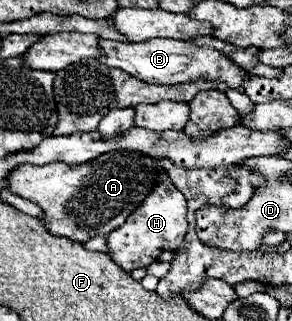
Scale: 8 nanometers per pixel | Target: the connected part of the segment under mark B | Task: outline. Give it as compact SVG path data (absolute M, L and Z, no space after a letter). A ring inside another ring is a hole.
M100 39L100 57L98 61L108 67L118 67L130 75L134 75L140 81L146 83L160 83L160 85L176 85L186 83L192 79L216 79L226 83L228 87L242 91L242 81L246 77L246 71L240 71L240 67L234 67L230 59L226 59L220 51L198 47L190 41L178 41L178 39L148 39L140 43L124 43L124 41L106 41Z

